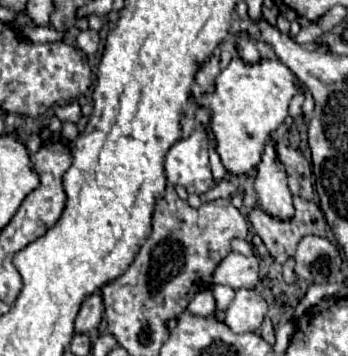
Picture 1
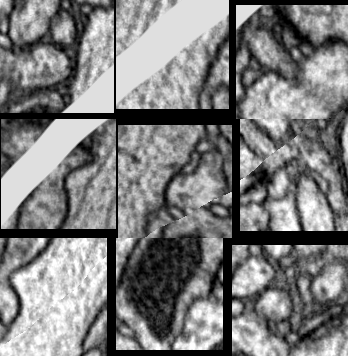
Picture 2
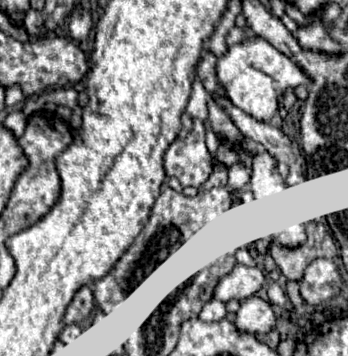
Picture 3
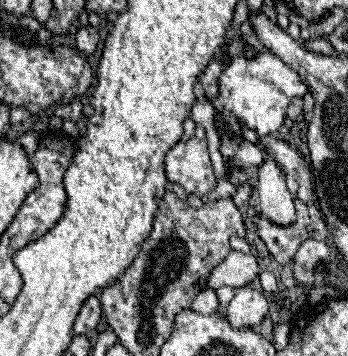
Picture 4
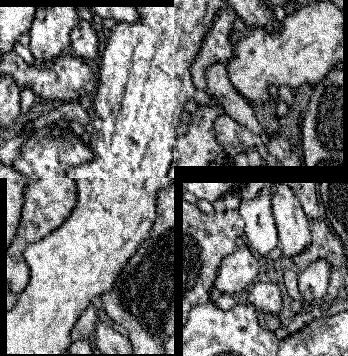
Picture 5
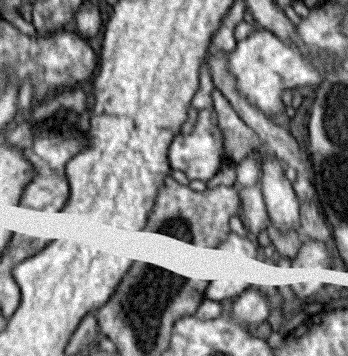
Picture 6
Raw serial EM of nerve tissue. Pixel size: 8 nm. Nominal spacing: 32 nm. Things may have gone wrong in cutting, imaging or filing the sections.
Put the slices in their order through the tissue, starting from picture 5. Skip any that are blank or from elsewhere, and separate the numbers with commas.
5, 2, 6, 3, 4, 1

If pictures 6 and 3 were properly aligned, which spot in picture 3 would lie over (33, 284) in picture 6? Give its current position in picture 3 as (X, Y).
(28, 256)

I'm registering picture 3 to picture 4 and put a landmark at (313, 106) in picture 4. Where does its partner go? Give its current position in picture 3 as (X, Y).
(307, 95)

